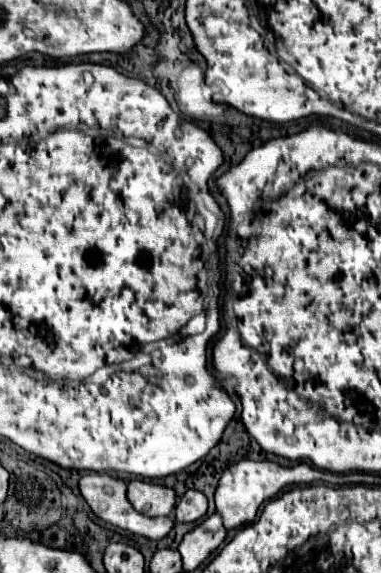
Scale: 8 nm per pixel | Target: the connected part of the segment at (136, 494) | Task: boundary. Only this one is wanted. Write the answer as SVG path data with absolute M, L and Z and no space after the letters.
M132 479L128 483L126 497L138 513L148 515L148 517L170 515L176 503L176 495L172 489L154 485L154 483L146 483L140 479Z

